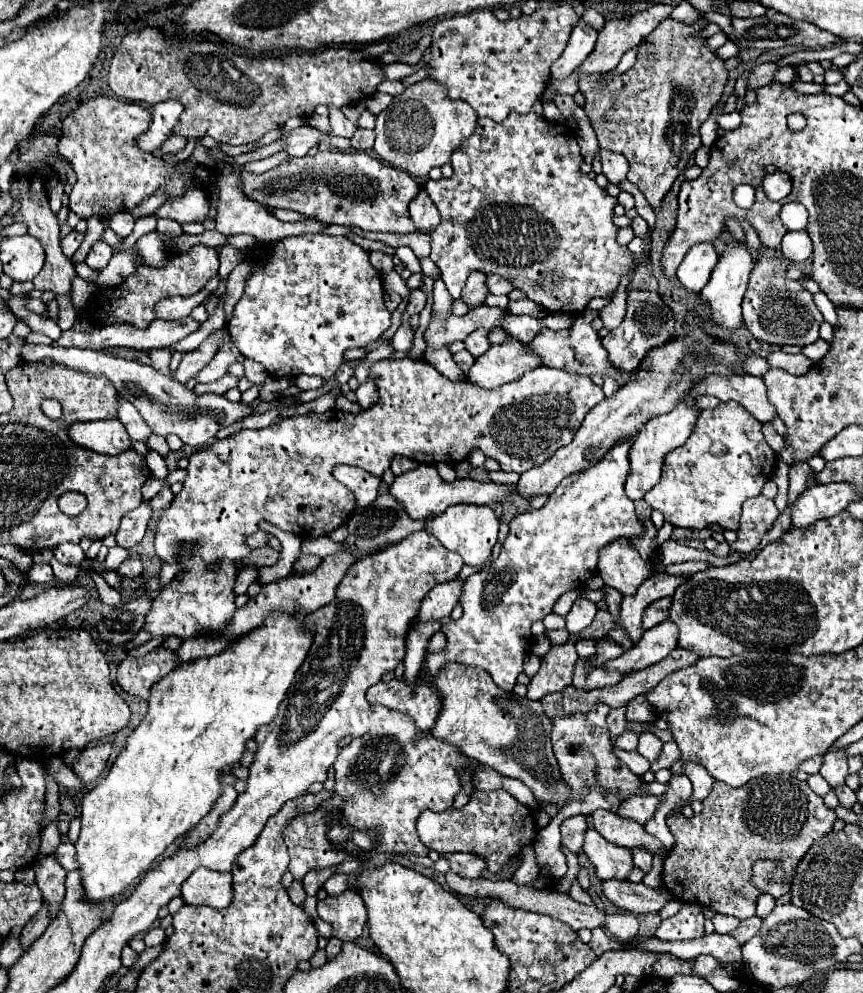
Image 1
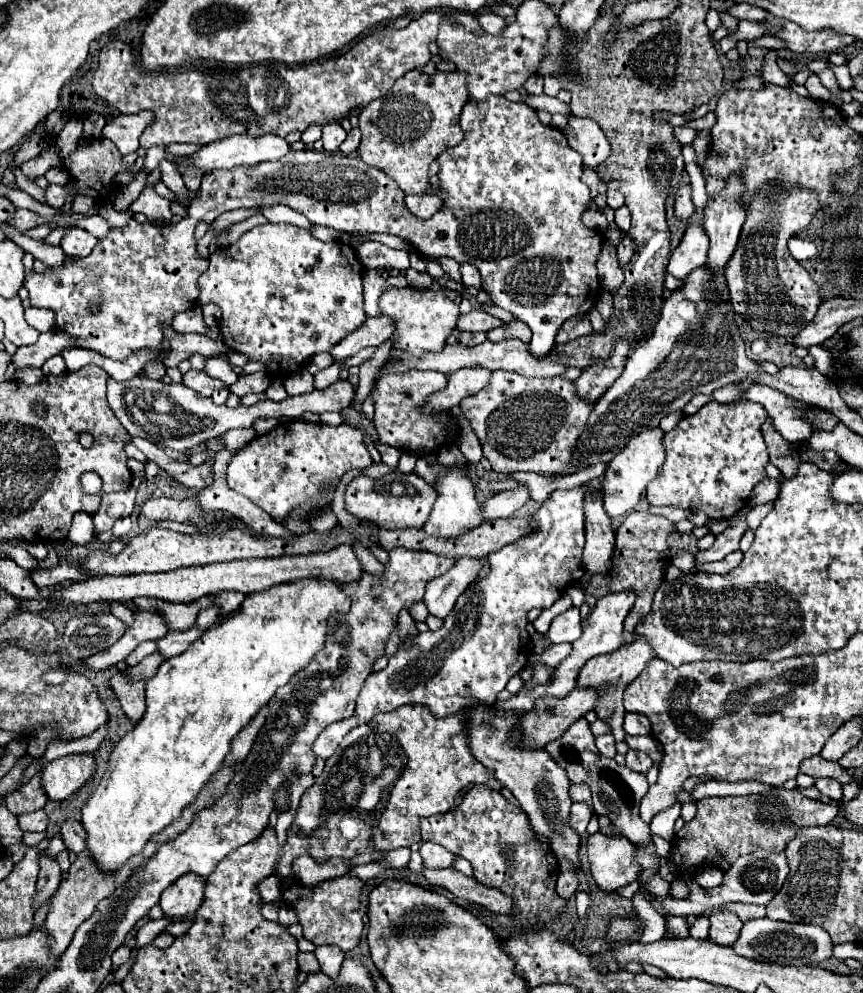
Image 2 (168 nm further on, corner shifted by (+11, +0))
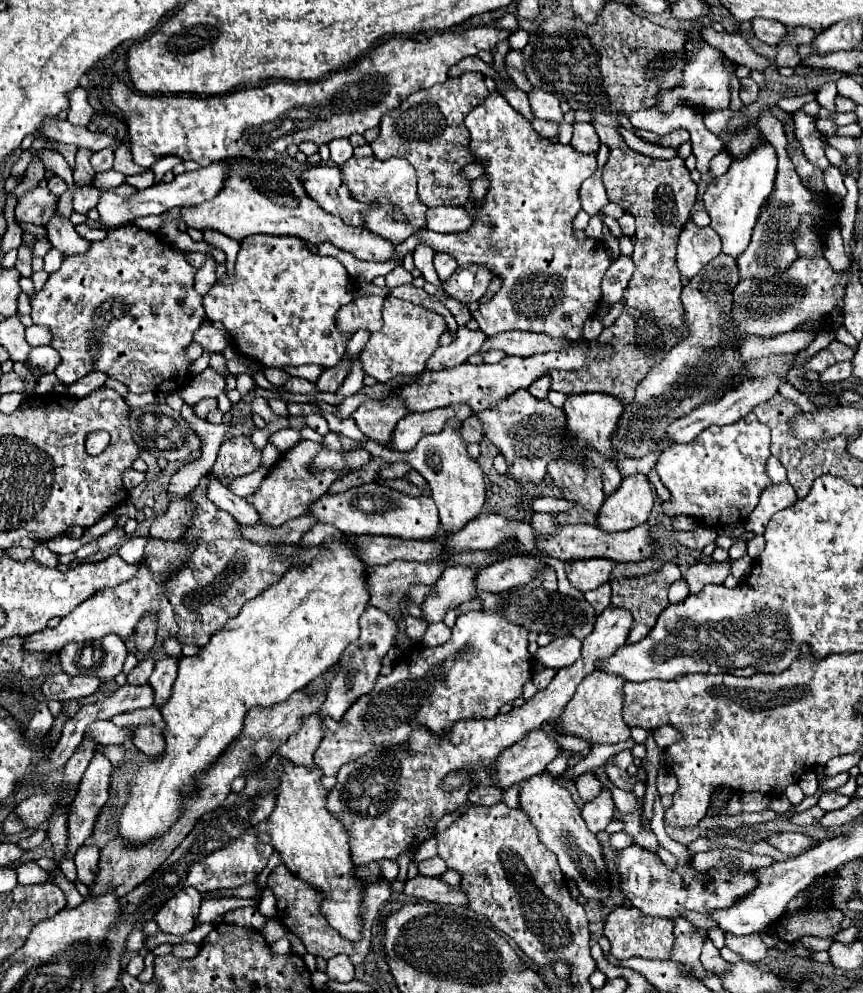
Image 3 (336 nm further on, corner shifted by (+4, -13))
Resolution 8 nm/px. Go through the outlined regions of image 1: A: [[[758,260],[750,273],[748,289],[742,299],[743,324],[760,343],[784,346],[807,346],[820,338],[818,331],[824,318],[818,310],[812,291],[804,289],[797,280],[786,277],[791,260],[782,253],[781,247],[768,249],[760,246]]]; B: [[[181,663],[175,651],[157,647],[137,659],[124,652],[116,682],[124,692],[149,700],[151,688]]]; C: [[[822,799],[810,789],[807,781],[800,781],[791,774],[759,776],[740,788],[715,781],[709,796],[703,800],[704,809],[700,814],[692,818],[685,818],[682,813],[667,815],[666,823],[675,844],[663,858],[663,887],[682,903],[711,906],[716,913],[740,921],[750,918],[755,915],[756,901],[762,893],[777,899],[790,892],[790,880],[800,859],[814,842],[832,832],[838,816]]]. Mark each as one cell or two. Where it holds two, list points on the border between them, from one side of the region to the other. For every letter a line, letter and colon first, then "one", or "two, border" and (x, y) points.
A: one
B: one
C: two, border (790, 879), (776, 860), (761, 858), (751, 867), (750, 881), (763, 892)

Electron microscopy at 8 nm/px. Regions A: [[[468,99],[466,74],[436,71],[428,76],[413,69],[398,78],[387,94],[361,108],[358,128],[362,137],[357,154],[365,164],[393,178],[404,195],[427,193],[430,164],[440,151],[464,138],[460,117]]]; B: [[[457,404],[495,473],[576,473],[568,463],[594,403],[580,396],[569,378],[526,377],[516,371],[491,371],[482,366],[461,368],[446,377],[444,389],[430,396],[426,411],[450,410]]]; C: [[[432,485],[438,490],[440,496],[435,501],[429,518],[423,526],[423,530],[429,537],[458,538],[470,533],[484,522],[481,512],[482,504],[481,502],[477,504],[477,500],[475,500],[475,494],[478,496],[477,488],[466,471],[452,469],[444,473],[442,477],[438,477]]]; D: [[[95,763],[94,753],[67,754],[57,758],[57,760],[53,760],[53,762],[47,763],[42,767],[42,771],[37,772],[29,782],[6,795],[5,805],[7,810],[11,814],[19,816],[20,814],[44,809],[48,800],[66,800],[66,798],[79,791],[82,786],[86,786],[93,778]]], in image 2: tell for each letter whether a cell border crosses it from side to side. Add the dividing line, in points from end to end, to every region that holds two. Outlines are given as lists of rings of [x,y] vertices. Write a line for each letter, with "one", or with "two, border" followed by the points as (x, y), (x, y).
A: one
B: two, border (492, 371), (487, 385), (475, 393), (467, 395), (460, 404)
C: one
D: two, border (42, 771), (42, 785), (48, 799)

